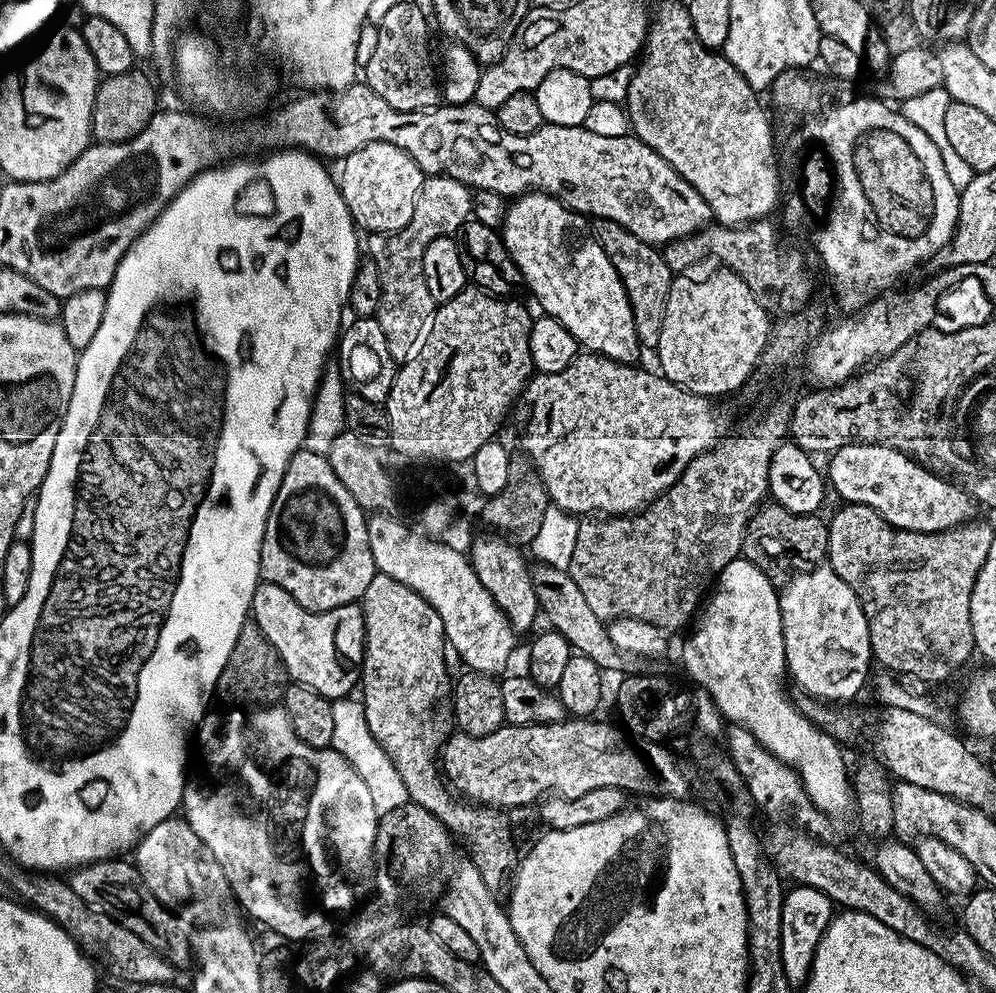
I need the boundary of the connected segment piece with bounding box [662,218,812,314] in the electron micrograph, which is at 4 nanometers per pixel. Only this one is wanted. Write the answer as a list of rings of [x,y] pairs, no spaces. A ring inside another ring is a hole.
[[[771,219],[754,220],[739,228],[725,228],[722,224],[713,223],[700,229],[684,240],[674,240],[663,245],[664,261],[670,266],[673,274],[684,274],[691,264],[699,260],[708,260],[717,256],[725,269],[739,274],[742,282],[750,286],[756,301],[769,314],[791,314],[801,312],[809,305],[812,294],[812,278],[808,274],[808,264],[796,248],[783,248],[780,236],[772,225]]]

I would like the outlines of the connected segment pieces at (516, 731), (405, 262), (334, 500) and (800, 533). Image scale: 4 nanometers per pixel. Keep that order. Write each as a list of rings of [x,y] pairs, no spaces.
[[[565,718],[556,724],[505,723],[504,727],[494,730],[494,734],[485,736],[449,735],[442,749],[443,775],[465,801],[497,810],[520,808],[523,804],[535,805],[549,794],[559,794],[565,800],[573,800],[602,786],[620,788],[625,794],[637,792],[640,798],[673,796],[676,800],[682,800],[689,795],[693,769],[688,769],[678,757],[672,756],[668,746],[646,740],[643,736],[633,736],[615,723],[603,724],[596,719],[600,718]]]
[[[449,176],[427,177],[414,202],[414,218],[410,218],[402,230],[367,237],[367,255],[374,266],[378,266],[378,278],[382,278],[382,302],[378,302],[375,317],[382,326],[382,334],[386,334],[390,358],[394,358],[397,365],[418,358],[430,334],[432,313],[438,307],[438,301],[430,298],[426,274],[422,274],[422,254],[426,254],[426,246],[430,246],[434,238],[459,233],[460,227],[472,216],[473,195],[468,185]]]
[[[307,450],[295,452],[282,474],[278,494],[274,494],[274,502],[270,506],[270,514],[266,518],[266,530],[262,534],[262,546],[260,547],[261,581],[274,586],[282,586],[282,590],[286,590],[286,594],[290,594],[290,598],[294,598],[294,602],[298,602],[312,612],[325,612],[326,610],[334,610],[338,606],[357,603],[363,597],[366,586],[370,586],[370,582],[378,575],[370,554],[370,546],[364,529],[365,523],[366,513],[364,509],[358,506],[358,502],[354,502],[354,494],[350,494],[350,490],[346,490],[346,486],[342,486],[342,482],[338,482],[327,455],[323,452],[309,452]]]
[[[775,502],[761,504],[750,518],[744,535],[743,559],[758,566],[758,570],[762,570],[762,574],[766,574],[772,584],[787,584],[795,560],[809,560],[809,565],[816,566],[827,557],[828,525],[824,520],[820,521],[820,518],[816,514],[794,514]]]

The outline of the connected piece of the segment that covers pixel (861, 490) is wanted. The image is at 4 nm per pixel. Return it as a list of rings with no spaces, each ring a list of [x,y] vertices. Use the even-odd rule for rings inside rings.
[[[846,442],[831,453],[826,480],[849,504],[870,506],[886,522],[911,532],[945,532],[969,523],[978,511],[976,500],[962,487],[951,484],[912,456],[880,444]]]

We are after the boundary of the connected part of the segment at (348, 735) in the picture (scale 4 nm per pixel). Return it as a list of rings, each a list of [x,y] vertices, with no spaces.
[[[352,699],[332,701],[332,713],[334,714],[332,747],[338,754],[342,754],[342,758],[346,758],[346,762],[350,762],[350,766],[354,766],[354,770],[358,770],[358,778],[366,782],[377,817],[385,816],[390,814],[390,810],[398,810],[398,806],[409,803],[406,782],[402,782],[402,774],[386,754],[386,750],[382,750],[374,734],[370,734],[370,726],[366,726],[363,703],[359,699]]]

